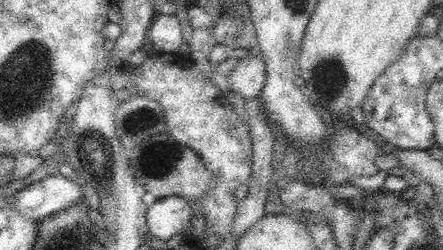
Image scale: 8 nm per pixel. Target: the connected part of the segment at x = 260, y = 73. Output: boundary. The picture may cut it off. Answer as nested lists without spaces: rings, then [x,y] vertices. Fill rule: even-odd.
[[[261,54],[238,59],[228,77],[228,90],[236,91],[245,100],[257,98],[266,80],[266,67]]]

